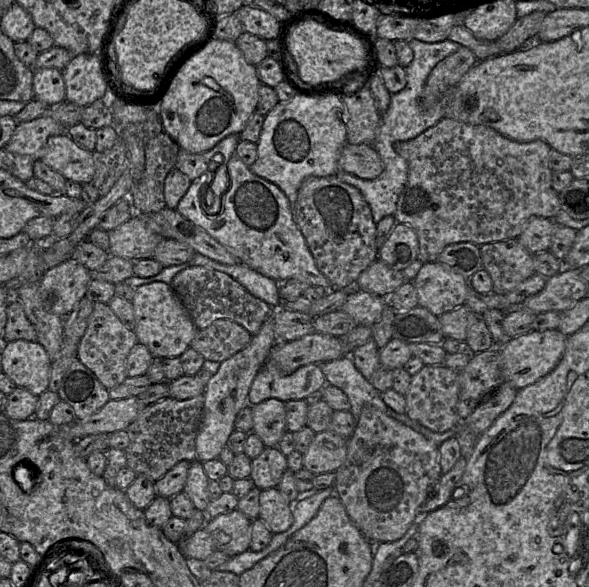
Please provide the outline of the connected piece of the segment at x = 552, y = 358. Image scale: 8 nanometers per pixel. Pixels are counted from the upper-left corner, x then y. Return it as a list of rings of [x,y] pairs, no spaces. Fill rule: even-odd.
[[[558,329],[537,331],[516,336],[497,347],[501,354],[503,382],[508,382],[517,390],[538,381],[550,373],[561,360],[567,336]]]

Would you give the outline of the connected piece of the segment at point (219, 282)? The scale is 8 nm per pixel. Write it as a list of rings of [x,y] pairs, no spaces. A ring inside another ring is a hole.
[[[189,267],[174,276],[171,287],[198,330],[207,328],[215,320],[228,319],[238,323],[254,336],[265,321],[273,317],[273,307],[250,294],[229,275],[214,269]]]

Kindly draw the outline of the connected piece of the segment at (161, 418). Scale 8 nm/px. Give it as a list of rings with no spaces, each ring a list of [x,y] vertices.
[[[204,393],[189,399],[164,398],[144,407],[138,417],[125,429],[130,443],[125,449],[127,466],[136,475],[145,475],[156,481],[163,477],[180,461],[198,461],[196,455],[196,438],[203,420]]]

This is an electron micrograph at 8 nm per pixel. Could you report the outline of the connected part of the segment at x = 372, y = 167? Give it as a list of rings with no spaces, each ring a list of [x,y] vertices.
[[[346,143],[339,157],[338,167],[339,171],[365,180],[378,178],[384,170],[384,164],[372,144]]]

